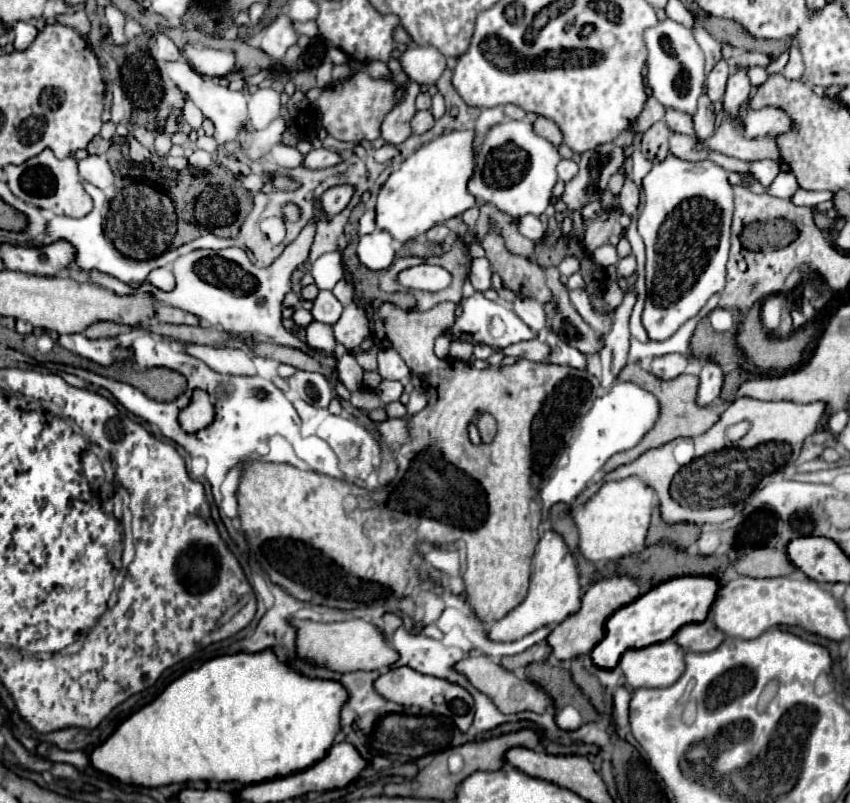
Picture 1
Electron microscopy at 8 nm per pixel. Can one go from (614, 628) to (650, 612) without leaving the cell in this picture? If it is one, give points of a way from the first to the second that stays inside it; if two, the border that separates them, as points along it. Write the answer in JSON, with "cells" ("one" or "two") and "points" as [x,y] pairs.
{"cells":"one","points":[[614,627],[624,622]]}

